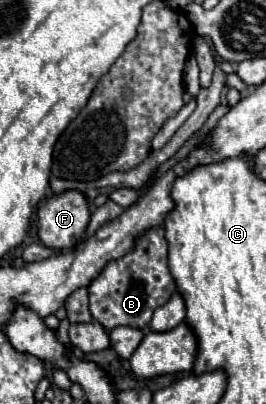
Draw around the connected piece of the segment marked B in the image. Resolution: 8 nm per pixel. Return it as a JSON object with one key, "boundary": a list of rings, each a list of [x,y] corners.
{"boundary":[[[163,226],[147,228],[135,238],[133,250],[105,264],[101,274],[89,284],[89,310],[93,320],[111,330],[115,326],[133,326],[145,330],[153,310],[165,304],[177,290],[167,266],[167,242]]]}

